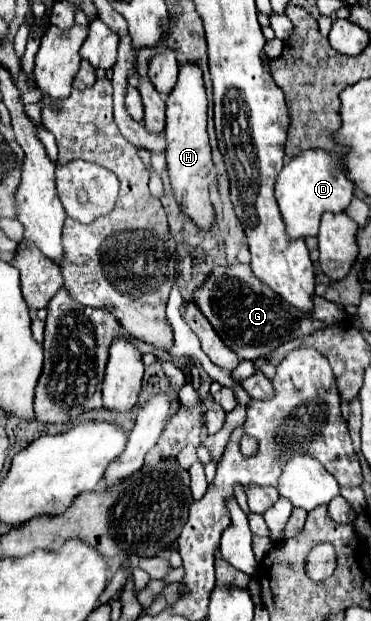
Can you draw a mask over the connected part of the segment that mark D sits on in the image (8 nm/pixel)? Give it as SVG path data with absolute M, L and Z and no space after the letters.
M325 150L301 152L301 156L287 162L275 182L275 198L279 202L287 236L291 240L313 236L313 230L319 230L319 220L323 212L337 214L347 210L353 196L353 188L353 182L347 180L345 174L341 174L341 170L337 168L337 156Z

